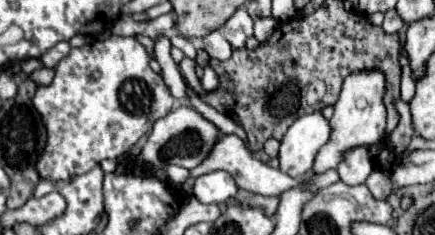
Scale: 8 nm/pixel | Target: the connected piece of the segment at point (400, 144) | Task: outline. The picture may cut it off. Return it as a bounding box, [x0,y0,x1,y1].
[386,100,414,154]

